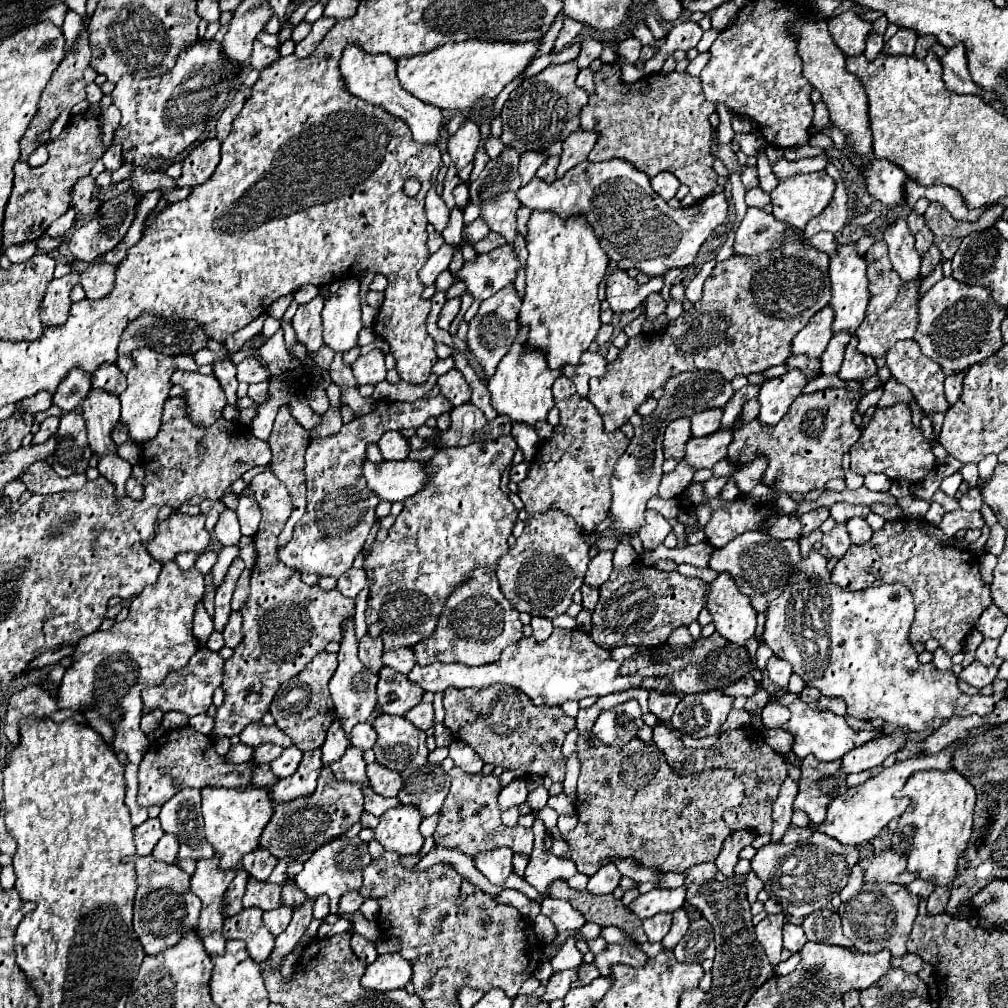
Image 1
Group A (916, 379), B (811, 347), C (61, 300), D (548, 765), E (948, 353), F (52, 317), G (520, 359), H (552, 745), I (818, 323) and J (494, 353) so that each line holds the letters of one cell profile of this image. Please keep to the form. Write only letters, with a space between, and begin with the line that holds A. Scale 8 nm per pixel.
A
B I
C F
D H
E
G
J

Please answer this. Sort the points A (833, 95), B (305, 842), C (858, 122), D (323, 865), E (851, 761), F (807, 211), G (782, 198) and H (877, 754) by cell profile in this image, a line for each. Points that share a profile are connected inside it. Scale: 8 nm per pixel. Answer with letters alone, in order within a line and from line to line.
A C
B
D
E H
F G

